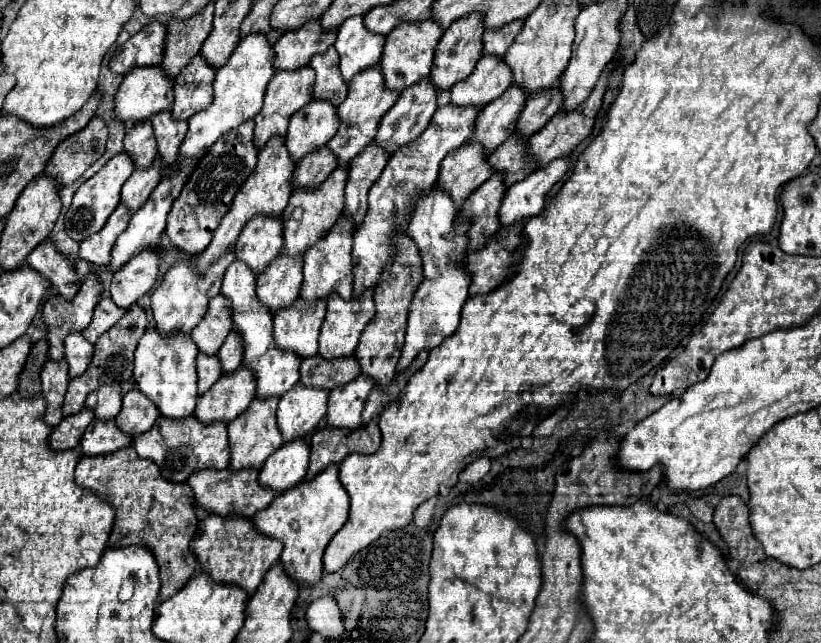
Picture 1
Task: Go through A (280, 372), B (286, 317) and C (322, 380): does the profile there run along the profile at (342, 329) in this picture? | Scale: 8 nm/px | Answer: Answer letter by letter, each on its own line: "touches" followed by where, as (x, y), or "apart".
A: apart
B: touches (321, 325)
C: touches (334, 358)

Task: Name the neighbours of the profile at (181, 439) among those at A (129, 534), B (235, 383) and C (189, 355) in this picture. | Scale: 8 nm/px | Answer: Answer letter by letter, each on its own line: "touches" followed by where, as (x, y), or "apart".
A: touches (156, 465)
B: touches (210, 422)
C: touches (176, 419)

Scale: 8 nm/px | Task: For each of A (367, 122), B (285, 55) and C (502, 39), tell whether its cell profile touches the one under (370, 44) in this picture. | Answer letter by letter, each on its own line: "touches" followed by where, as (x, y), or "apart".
A: touches (362, 70)
B: touches (336, 35)
C: apart

